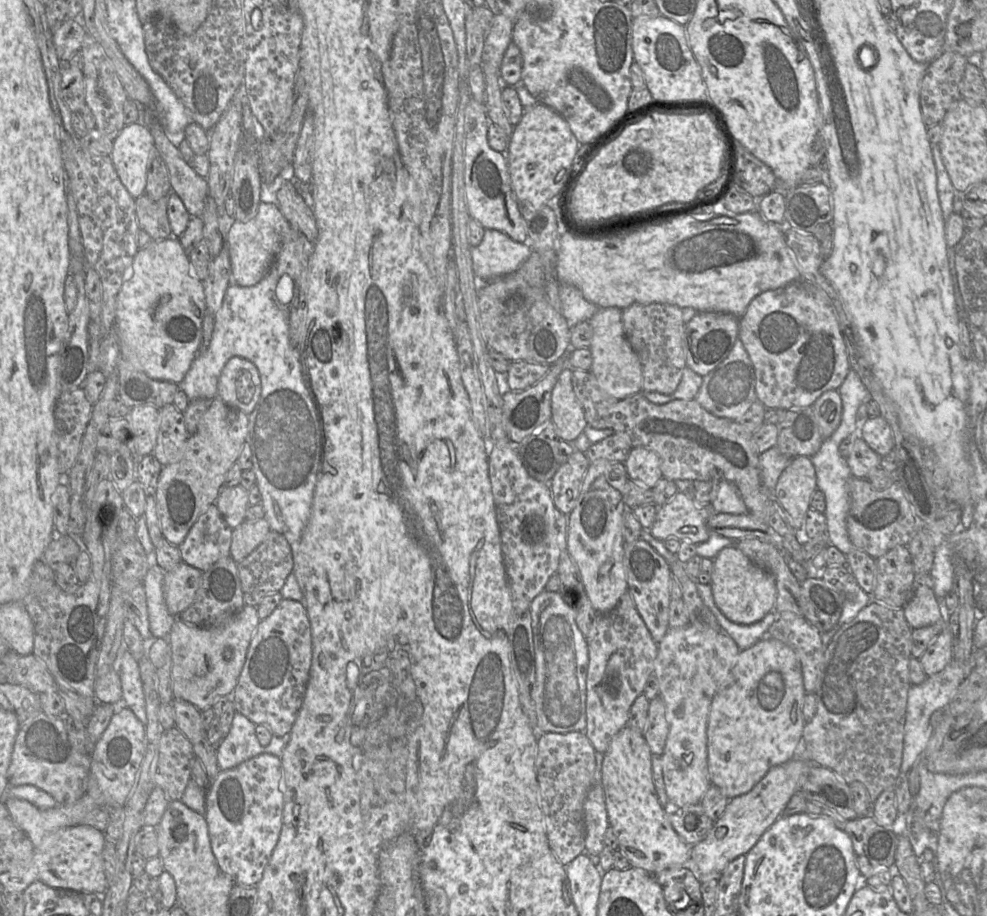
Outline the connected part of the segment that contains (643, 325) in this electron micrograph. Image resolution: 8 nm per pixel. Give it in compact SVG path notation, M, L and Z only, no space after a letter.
M634 303L622 309L622 323L625 336L642 365L643 391L672 395L686 367L683 348L686 323L682 309L672 304Z

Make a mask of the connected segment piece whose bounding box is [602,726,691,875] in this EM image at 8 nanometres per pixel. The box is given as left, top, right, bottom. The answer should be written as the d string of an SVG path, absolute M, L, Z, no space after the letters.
M625 726L610 741L602 762L602 788L608 820L617 837L618 848L632 868L642 869L655 875L665 869L681 867L689 862L691 846L685 843L673 829L661 806L652 778L652 753L643 734Z

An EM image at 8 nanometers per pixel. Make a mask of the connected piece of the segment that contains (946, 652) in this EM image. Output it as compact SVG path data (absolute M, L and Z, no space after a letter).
M945 627L927 647L919 662L927 676L942 671L953 659L953 634Z

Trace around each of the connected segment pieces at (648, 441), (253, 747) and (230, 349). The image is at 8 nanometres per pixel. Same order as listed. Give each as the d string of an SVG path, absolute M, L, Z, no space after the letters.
M572 370L572 387L581 404L587 424L595 429L613 429L626 433L633 447L653 450L660 458L663 478L709 481L722 479L736 485L747 507L747 513L767 522L768 494L762 483L759 453L752 432L738 422L717 417L695 399L673 399L666 404L650 402L643 393L624 399L605 394L591 371Z
M236 711L229 733L216 748L217 764L221 771L234 768L262 753L282 756L286 737L273 734L270 743L262 746L257 739L255 727L252 721Z
M276 269L255 285L242 287L231 283L225 293L221 308L214 314L214 329L207 350L197 354L184 379L178 384L189 400L212 400L217 396L218 380L226 362L233 356L240 356L256 365L261 378L261 395L254 410L248 415L248 435L246 442L252 449L252 470L256 485L261 493L261 504L265 510L271 530L279 532L287 539L293 555L293 571L279 591L283 598L303 601L302 574L299 570L299 543L311 514L315 487L323 458L323 423L318 405L312 395L306 374L302 371L300 354L290 338L289 314L281 310L276 297L276 286L280 279Z

